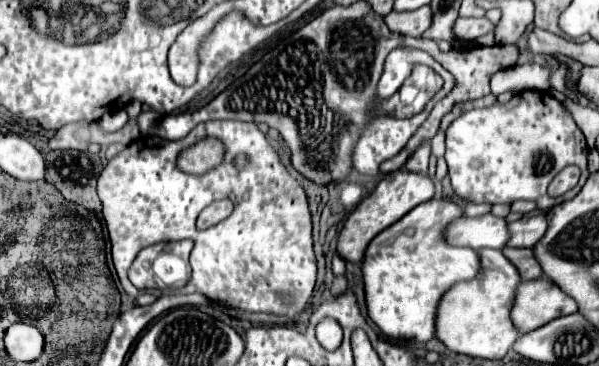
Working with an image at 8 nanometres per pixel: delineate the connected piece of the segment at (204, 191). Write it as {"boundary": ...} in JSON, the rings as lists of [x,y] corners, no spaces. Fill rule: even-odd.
{"boundary":[[[211,120],[211,122],[203,122],[195,126],[181,140],[164,142],[163,139],[157,140],[151,136],[143,136],[141,142],[143,144],[138,143],[137,140],[131,142],[123,152],[111,158],[97,182],[97,194],[103,204],[103,218],[109,230],[109,238],[111,238],[113,264],[117,268],[117,274],[125,292],[134,298],[141,292],[127,278],[127,270],[141,248],[155,244],[155,242],[165,242],[165,240],[191,238],[195,242],[195,250],[191,252],[191,260],[189,260],[193,274],[191,274],[191,280],[175,292],[179,294],[201,292],[209,298],[225,298],[231,306],[247,310],[247,312],[267,312],[267,314],[297,318],[305,310],[305,304],[313,295],[315,280],[317,280],[317,260],[313,252],[313,222],[311,222],[311,210],[309,210],[309,202],[307,202],[307,194],[303,186],[295,182],[295,178],[281,164],[267,136],[253,122]],[[203,136],[221,138],[221,142],[227,148],[225,164],[221,164],[221,168],[215,168],[213,172],[207,172],[205,176],[191,176],[191,174],[181,172],[175,164],[177,154]],[[239,154],[245,154],[249,158],[249,162],[243,168],[237,168],[233,164],[233,160]],[[223,198],[229,198],[235,204],[233,214],[227,220],[207,230],[197,230],[195,220],[201,214],[201,210],[207,208],[211,202],[223,200]],[[283,292],[289,292],[295,296],[293,306],[275,304],[275,296]]]}

